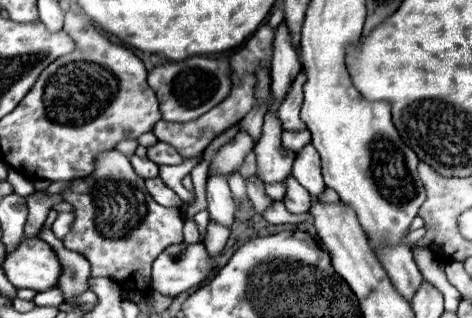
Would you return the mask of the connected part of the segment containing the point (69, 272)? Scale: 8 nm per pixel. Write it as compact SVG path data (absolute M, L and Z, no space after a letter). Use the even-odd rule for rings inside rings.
M40 228L38 238L48 242L52 248L56 248L56 256L60 256L60 264L64 264L64 276L60 276L60 290L66 298L78 296L86 290L86 280L90 276L90 264L82 254L70 252L64 248L64 244L52 234L50 228Z

